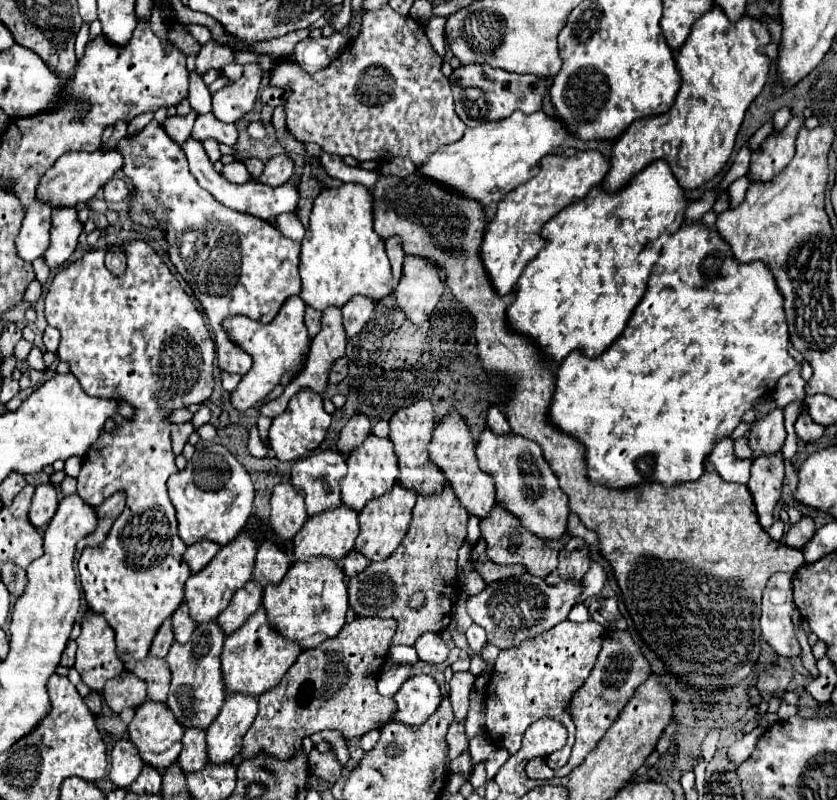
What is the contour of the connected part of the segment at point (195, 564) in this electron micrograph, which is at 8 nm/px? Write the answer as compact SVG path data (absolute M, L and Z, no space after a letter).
M197 542L195 546L187 546L183 558L189 564L191 572L197 574L197 572L201 572L213 560L213 556L219 550L221 550L221 546L215 546L213 542Z

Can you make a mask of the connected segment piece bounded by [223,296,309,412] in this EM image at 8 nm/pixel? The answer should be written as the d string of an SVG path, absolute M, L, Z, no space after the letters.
M299 296L289 298L281 306L277 318L267 326L259 324L255 320L249 320L247 316L233 316L223 322L223 330L227 332L231 342L241 346L253 358L253 368L242 376L239 386L231 392L231 404L243 412L251 408L255 402L263 400L271 392L271 388L275 388L279 384L279 380L285 372L289 372L289 370L293 372L293 370L301 368L303 358L305 358L303 354L309 346L309 338L303 342L307 332L303 328L303 300Z

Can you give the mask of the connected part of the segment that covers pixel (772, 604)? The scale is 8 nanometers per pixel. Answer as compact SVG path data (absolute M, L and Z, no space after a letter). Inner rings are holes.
M773 574L763 592L763 612L761 612L761 634L763 640L779 654L787 658L797 658L801 646L797 642L791 612L793 604L793 576Z

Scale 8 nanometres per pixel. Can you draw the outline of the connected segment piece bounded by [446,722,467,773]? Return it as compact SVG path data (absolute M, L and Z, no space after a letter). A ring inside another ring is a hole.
M453 722L449 732L446 735L446 742L448 744L448 761L446 763L446 771L451 773L449 768L450 762L461 756L461 752L467 750L467 736L465 736L465 726Z

